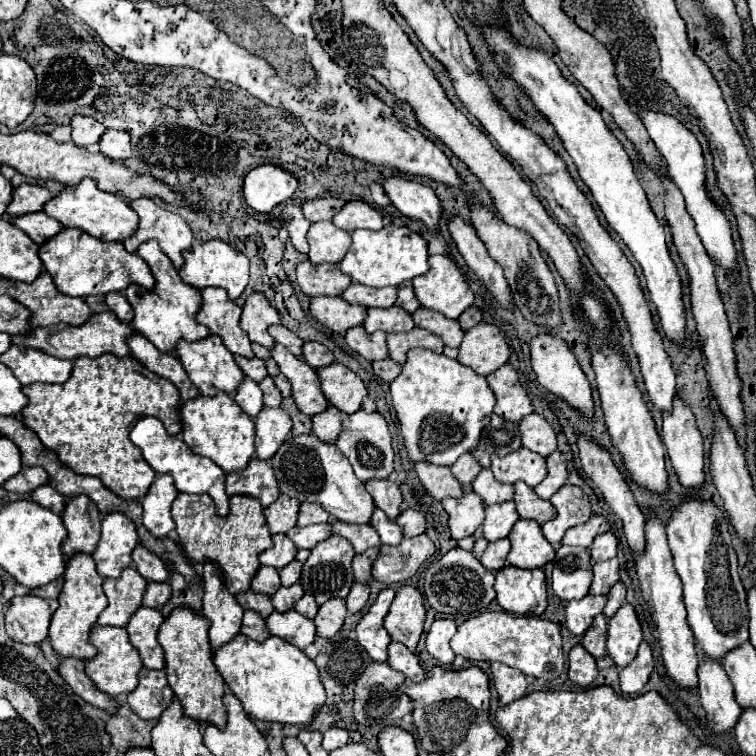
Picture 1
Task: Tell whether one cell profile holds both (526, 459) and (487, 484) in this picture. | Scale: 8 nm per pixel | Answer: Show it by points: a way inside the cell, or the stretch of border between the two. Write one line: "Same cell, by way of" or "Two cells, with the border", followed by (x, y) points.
Two cells, with the border (490, 468), (493, 472), (494, 478), (496, 478), (498, 482), (514, 485)

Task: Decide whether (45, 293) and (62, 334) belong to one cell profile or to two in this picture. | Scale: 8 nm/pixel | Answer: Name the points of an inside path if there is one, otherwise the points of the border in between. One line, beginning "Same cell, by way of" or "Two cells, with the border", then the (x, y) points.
Two cells, with the border (31, 327), (50, 327), (61, 323), (69, 324), (70, 326), (81, 326), (91, 316)

